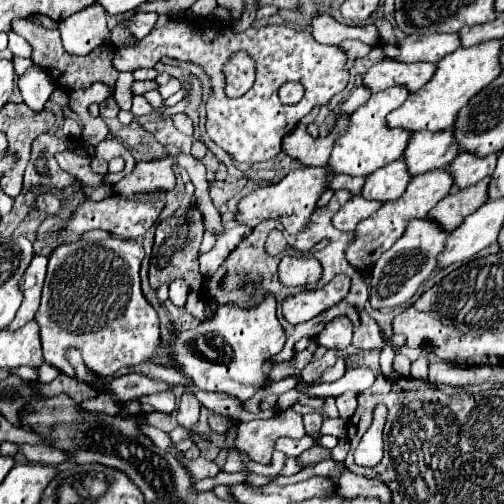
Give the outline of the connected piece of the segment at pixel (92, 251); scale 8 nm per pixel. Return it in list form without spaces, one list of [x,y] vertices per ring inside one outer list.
[[[108,237],[104,241],[74,241],[58,245],[48,261],[48,273],[42,289],[42,303],[34,317],[40,327],[40,339],[44,347],[44,361],[56,367],[68,377],[76,377],[74,367],[66,359],[68,349],[80,349],[86,369],[94,375],[114,375],[122,367],[150,361],[154,347],[160,343],[160,321],[152,305],[144,299],[140,289],[140,263],[144,259],[144,247],[138,241],[126,241]]]

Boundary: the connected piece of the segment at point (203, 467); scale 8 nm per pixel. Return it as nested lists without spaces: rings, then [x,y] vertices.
[[[203,456],[192,460],[186,460],[184,458],[178,458],[178,460],[187,468],[190,475],[196,480],[215,477],[220,472],[220,469],[214,461],[210,461]]]

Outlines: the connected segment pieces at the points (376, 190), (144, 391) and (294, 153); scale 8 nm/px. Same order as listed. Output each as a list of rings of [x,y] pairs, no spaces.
[[[398,159],[370,173],[364,181],[360,195],[380,203],[394,201],[404,193],[408,181],[410,181],[410,173],[406,173],[406,163]]]
[[[138,373],[116,377],[108,385],[108,391],[122,403],[134,401],[134,399],[140,399],[144,395],[158,393],[158,391],[170,391],[170,389],[172,389],[172,385],[168,385],[164,381],[150,379],[146,375],[138,375]]]
[[[344,115],[338,125],[334,127],[334,131],[330,135],[326,135],[324,139],[312,139],[306,133],[306,127],[300,123],[290,137],[284,139],[282,143],[282,151],[292,157],[294,161],[300,161],[304,167],[324,167],[330,155],[330,145],[334,143],[334,137],[346,127],[346,121],[350,119],[350,115]]]

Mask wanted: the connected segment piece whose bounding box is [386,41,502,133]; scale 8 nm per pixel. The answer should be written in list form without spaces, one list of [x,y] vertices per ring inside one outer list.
[[[500,41],[480,43],[468,49],[458,47],[454,53],[442,57],[436,63],[434,77],[416,93],[408,95],[402,107],[394,109],[386,117],[386,127],[404,129],[404,131],[444,131],[454,125],[454,117],[458,111],[474,97],[474,93],[482,91],[490,81],[494,81],[502,69],[498,69],[498,45]]]

